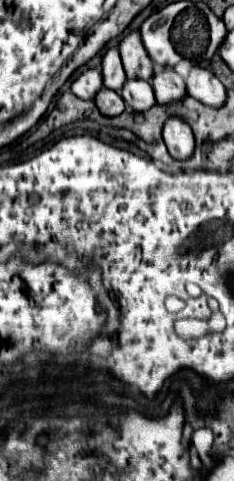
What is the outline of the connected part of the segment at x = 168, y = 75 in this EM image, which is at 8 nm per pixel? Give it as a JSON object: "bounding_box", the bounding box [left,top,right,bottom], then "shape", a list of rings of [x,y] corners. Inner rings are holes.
{"bounding_box":[152,68,186,104],"shape":[[[164,68],[162,72],[156,72],[152,78],[152,88],[160,104],[166,104],[166,100],[176,100],[178,96],[186,94],[184,78],[176,74],[172,68]]]}

